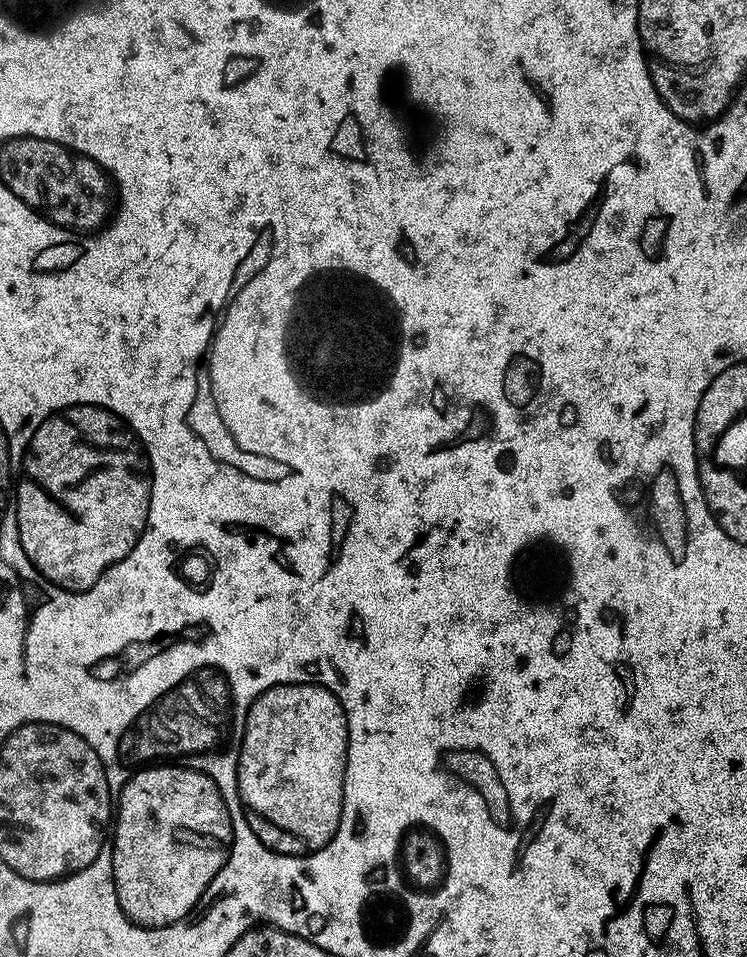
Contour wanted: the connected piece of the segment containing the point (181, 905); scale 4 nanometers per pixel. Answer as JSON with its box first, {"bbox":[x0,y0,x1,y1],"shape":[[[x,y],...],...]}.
{"bbox":[108,756,236,932],"shape":[[[168,756],[140,760],[140,764],[128,764],[128,768],[124,768],[124,780],[120,780],[120,788],[116,788],[116,796],[112,796],[112,812],[108,812],[108,880],[112,880],[112,896],[116,896],[116,908],[120,908],[120,916],[124,916],[128,928],[136,928],[136,932],[168,932],[168,928],[192,924],[192,920],[204,912],[200,904],[204,904],[208,888],[216,884],[216,876],[232,864],[232,852],[236,852],[236,820],[232,820],[232,804],[228,804],[228,796],[224,796],[224,788],[220,788],[220,780],[216,780],[212,772],[204,772],[204,768],[196,768],[196,764],[184,764],[184,760],[168,760]]]}

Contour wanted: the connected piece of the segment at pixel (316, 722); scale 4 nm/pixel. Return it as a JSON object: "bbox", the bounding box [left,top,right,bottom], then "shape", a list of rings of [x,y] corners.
{"bbox":[232,680,352,860],"shape":[[[272,680],[272,684],[260,684],[260,692],[252,692],[252,700],[248,700],[248,708],[244,708],[244,720],[240,720],[240,740],[236,740],[236,768],[232,768],[232,788],[236,788],[236,808],[240,808],[240,820],[244,820],[244,828],[252,832],[252,840],[268,852],[268,856],[280,856],[280,860],[312,860],[312,856],[320,856],[320,852],[328,852],[332,844],[336,844],[336,836],[340,836],[340,828],[344,828],[344,808],[348,808],[348,760],[352,760],[352,716],[348,716],[348,704],[340,700],[340,692],[336,688],[328,688],[324,680]]]}

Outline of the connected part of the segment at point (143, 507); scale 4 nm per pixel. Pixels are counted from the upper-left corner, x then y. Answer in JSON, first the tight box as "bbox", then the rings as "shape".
{"bbox":[16,404,152,592],"shape":[[[75,404],[47,416],[37,426],[24,453],[23,467],[32,480],[16,481],[16,525],[29,565],[37,568],[47,583],[57,584],[69,592],[92,588],[111,564],[134,550],[148,521],[152,477],[140,441],[132,429],[107,408]]]}

